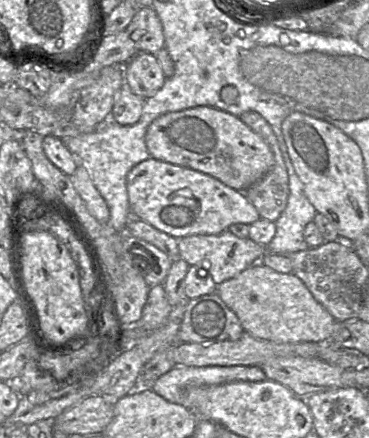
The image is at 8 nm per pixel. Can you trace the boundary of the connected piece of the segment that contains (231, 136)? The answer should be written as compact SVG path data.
M210 106L160 115L148 126L145 143L151 157L206 173L241 192L260 180L274 165L274 155L260 135L238 116Z

